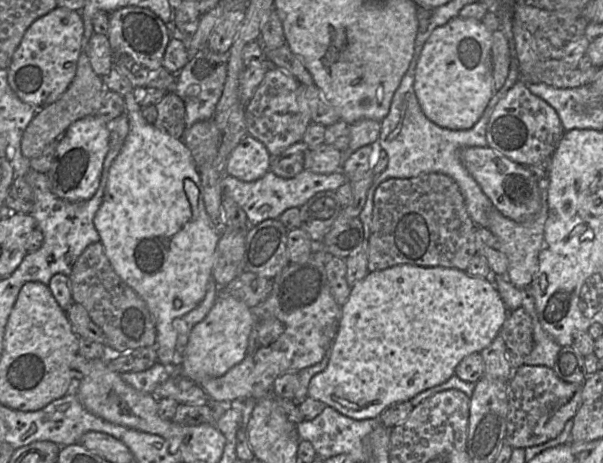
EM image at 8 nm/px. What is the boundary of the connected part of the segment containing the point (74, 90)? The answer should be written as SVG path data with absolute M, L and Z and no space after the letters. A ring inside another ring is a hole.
M87 48L82 50L78 58L76 74L67 90L50 105L37 109L35 116L27 125L21 139L22 154L28 159L40 155L51 142L64 134L73 122L96 114L106 90L102 77L94 72L90 64Z

